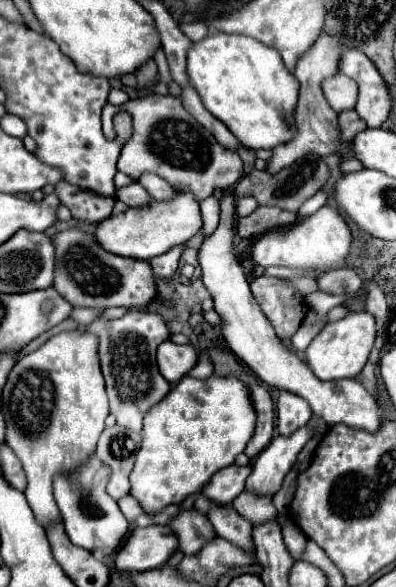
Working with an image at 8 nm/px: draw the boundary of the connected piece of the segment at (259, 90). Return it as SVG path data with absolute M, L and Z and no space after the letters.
M209 34L189 50L187 72L191 86L199 92L207 110L231 128L245 148L275 148L295 136L293 114L299 82L271 46L243 34Z

